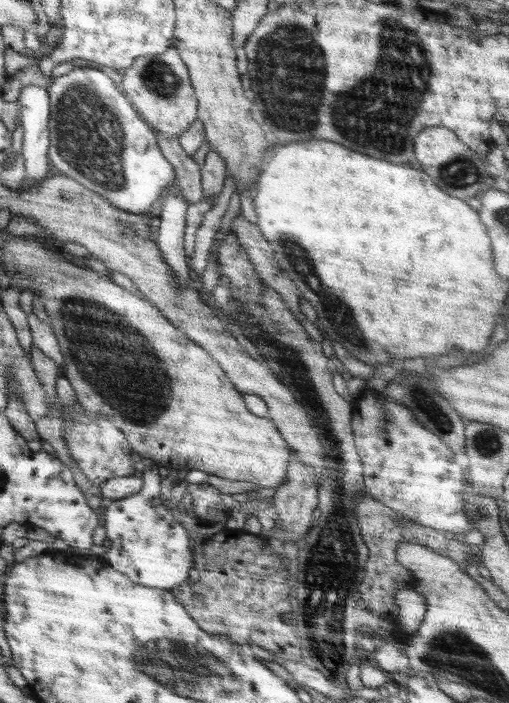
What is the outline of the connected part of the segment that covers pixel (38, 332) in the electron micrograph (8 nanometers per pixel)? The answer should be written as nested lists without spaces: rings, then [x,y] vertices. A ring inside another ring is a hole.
[[[33,312],[27,314],[27,318],[32,335],[32,346],[41,350],[46,356],[53,358],[61,368],[63,356],[56,335],[53,333],[55,325],[45,317],[39,317]]]

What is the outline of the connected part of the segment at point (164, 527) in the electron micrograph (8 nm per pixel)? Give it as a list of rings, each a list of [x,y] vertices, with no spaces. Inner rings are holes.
[[[156,465],[141,468],[144,472],[142,490],[112,502],[100,515],[106,539],[112,543],[106,549],[104,560],[136,584],[169,590],[189,580],[188,572],[195,564],[192,540],[184,526],[164,508],[160,500],[161,469]]]

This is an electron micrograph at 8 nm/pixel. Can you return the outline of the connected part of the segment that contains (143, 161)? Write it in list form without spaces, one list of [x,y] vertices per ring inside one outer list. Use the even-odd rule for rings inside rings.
[[[92,66],[74,68],[60,77],[56,75],[47,91],[50,105],[48,158],[52,169],[110,200],[116,208],[148,215],[162,190],[175,180],[175,170],[164,158],[154,132],[138,114],[129,97],[102,70]]]

